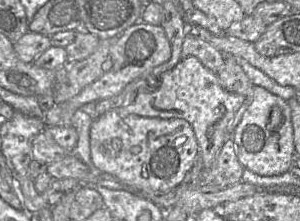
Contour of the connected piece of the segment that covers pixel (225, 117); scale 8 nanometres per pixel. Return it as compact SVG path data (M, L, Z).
M191 56L179 61L171 70L161 73L156 90L140 91L129 103L120 108L141 117L188 121L194 130L203 165L210 168L222 146L229 139L229 124L244 100L243 95L226 91L220 85L217 74L212 73L196 57Z

